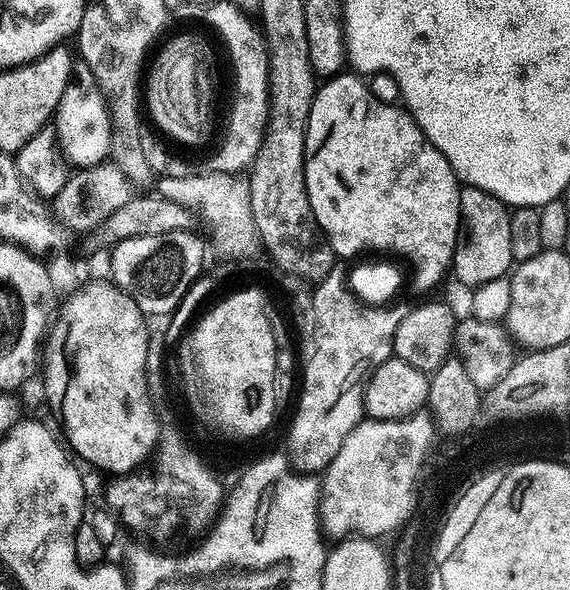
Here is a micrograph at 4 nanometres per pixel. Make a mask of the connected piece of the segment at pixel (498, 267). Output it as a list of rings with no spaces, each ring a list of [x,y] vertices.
[[[465,186],[459,194],[459,210],[461,230],[453,255],[452,279],[472,290],[483,282],[495,282],[495,278],[500,276],[508,277],[515,264],[511,254],[510,209],[499,198],[487,194],[487,190]]]

